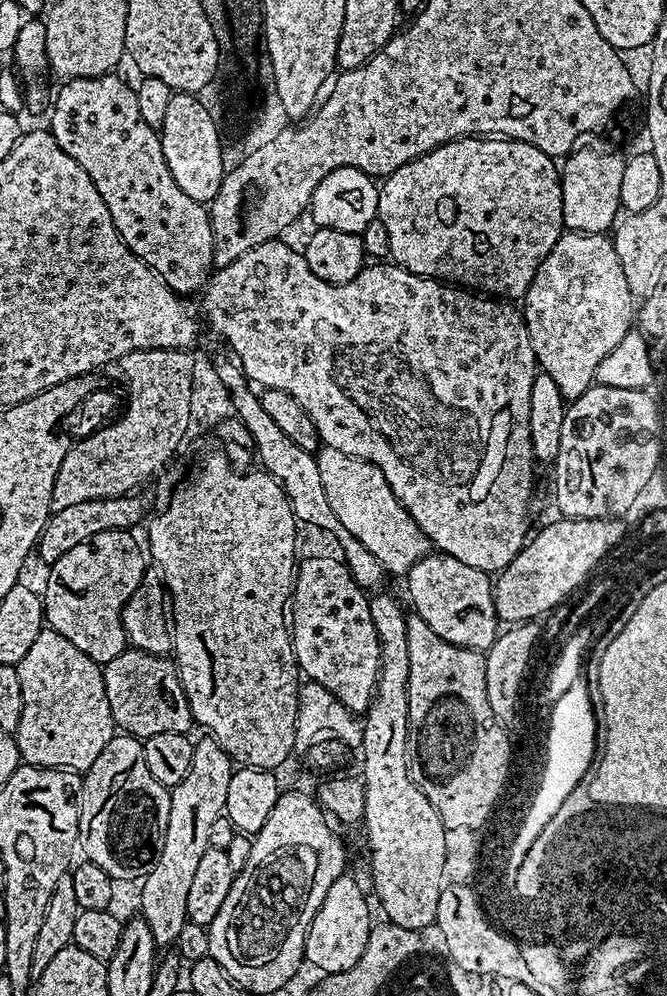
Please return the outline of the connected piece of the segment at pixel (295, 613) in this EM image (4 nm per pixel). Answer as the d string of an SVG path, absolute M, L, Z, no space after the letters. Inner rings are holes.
M312 560L304 564L299 588L290 601L290 631L297 668L311 683L330 690L354 714L367 713L376 693L376 679L380 677L380 639L370 618L368 597L369 593L350 580L344 568L332 560Z

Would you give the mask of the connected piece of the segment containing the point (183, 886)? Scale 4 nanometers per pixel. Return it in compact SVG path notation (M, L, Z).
M211 738L204 739L200 741L197 739L192 745L190 774L186 774L186 778L182 778L182 782L178 782L178 786L171 789L170 822L166 826L166 843L162 845L162 858L158 858L158 866L154 866L154 870L150 870L150 874L145 877L139 915L146 922L146 926L150 926L152 937L158 946L175 945L184 924L189 921L186 898L190 894L190 882L194 879L198 861L208 849L210 829L217 818L225 815L226 796L229 793L234 765L219 742Z

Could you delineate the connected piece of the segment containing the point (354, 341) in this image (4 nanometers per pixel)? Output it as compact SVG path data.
M561 232L558 242L538 266L534 282L522 298L524 316L512 305L515 303L507 299L477 294L467 287L453 286L448 282L434 280L431 276L419 276L407 272L395 262L369 263L350 282L331 284L318 278L318 274L310 270L303 251L296 249L295 252L282 241L283 239L273 238L254 244L237 254L230 266L211 273L199 297L200 308L204 311L209 326L232 347L231 355L253 385L261 389L273 388L289 392L296 399L302 410L310 414L321 445L342 450L342 454L350 454L354 460L368 460L378 470L382 470L390 490L394 490L394 498L398 498L410 518L414 518L414 522L427 534L435 547L436 544L440 547L437 549L443 555L458 558L458 562L489 574L500 573L503 568L510 566L510 562L514 562L530 536L528 507L532 504L532 471L538 465L530 434L530 386L534 386L538 368L554 378L565 401L576 400L586 389L592 387L598 366L602 366L602 358L606 358L606 354L610 354L610 350L614 350L614 346L618 346L622 338L626 338L634 324L634 297L626 282L626 274L622 274L622 262L618 262L618 254L611 239L599 232Z

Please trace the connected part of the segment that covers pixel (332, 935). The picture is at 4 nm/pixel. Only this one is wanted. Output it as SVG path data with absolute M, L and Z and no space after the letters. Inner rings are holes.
M351 874L340 876L330 890L326 890L326 898L322 898L322 906L318 914L314 914L314 922L310 922L310 930L304 943L304 959L310 965L321 968L321 973L331 974L345 972L362 958L362 950L366 950L368 935L372 929L374 917L368 909L368 900L360 889L360 884Z

